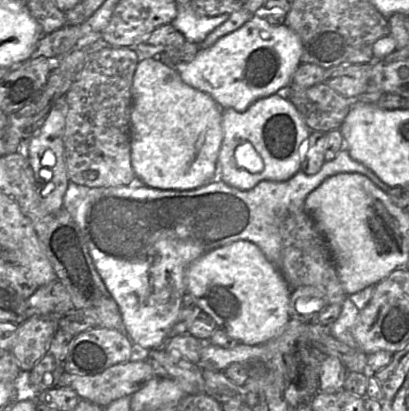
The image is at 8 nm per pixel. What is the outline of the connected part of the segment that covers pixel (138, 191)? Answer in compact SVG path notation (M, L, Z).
M346 147L331 161L325 161L314 175L298 171L285 181L261 181L252 189L239 190L221 180L192 190L161 190L144 183L113 187L87 187L69 182L64 195L64 208L86 240L93 263L108 291L119 306L124 330L137 350L148 351L162 348L179 312L183 308L183 296L187 292L186 270L205 253L236 242L254 243L265 257L278 269L281 258L281 220L291 212L304 209L305 198L325 179L338 173L359 173L369 178L387 193L391 188L369 168L353 160Z

